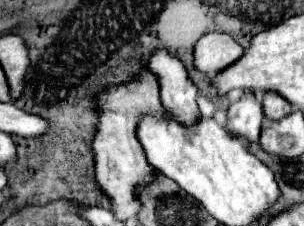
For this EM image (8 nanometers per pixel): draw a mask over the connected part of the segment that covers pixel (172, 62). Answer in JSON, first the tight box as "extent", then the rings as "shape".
{"extent":[148,49,200,125],"shape":[[[154,49],[148,59],[150,71],[160,83],[160,99],[164,107],[184,125],[192,125],[200,111],[196,105],[198,87],[192,83],[184,63],[168,49]]]}

